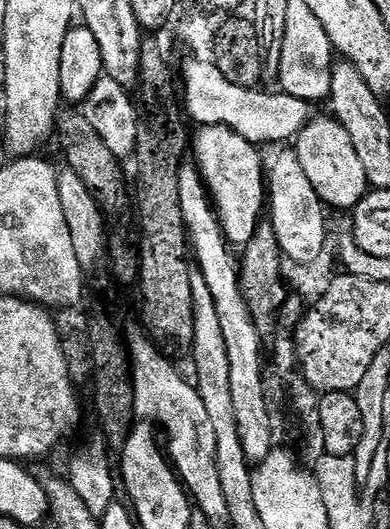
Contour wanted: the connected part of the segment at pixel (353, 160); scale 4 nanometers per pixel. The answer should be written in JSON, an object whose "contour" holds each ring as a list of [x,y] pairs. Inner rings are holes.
{"contour":[[[316,115],[310,120],[305,130],[299,132],[293,150],[304,167],[309,182],[313,182],[313,190],[317,190],[328,209],[354,210],[369,191],[365,166],[361,166],[361,157],[357,155],[357,149],[349,138],[349,130],[345,130],[339,120],[327,116]]]}

